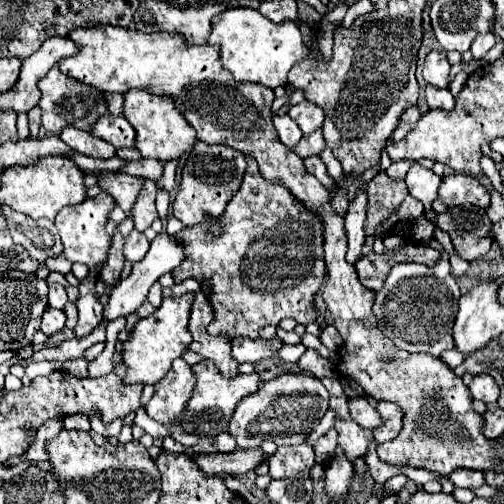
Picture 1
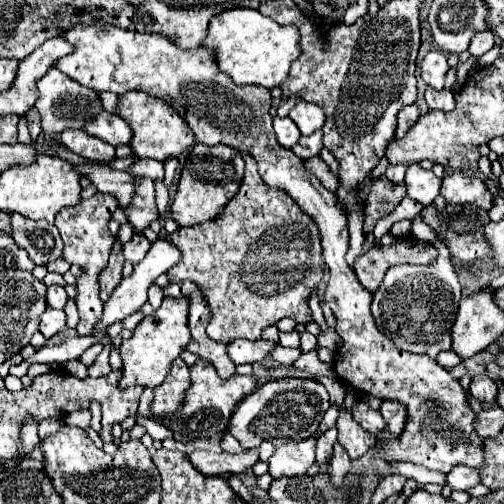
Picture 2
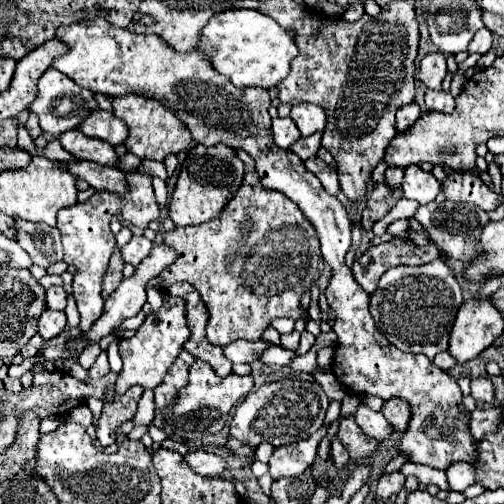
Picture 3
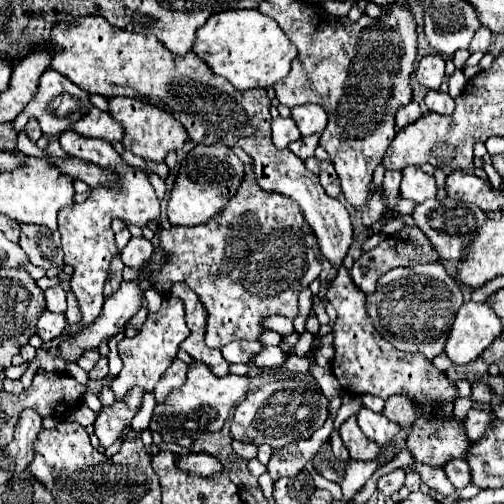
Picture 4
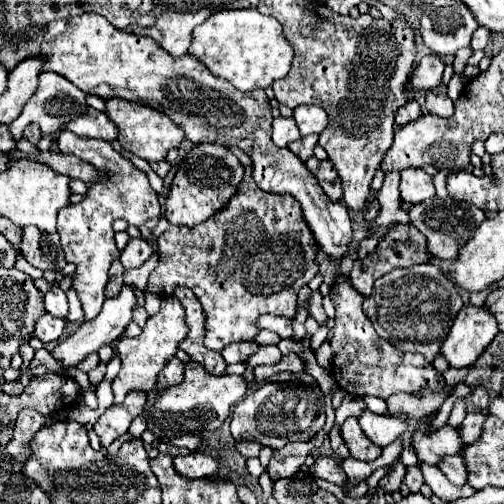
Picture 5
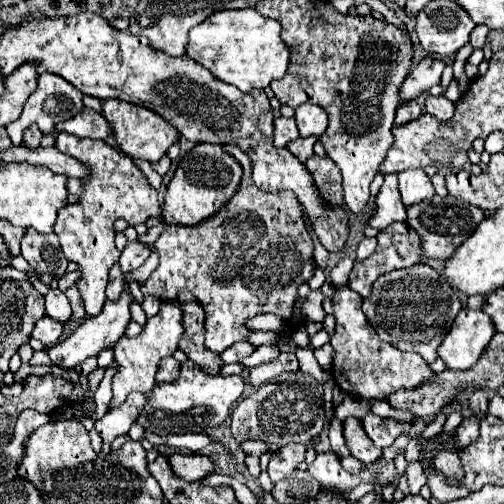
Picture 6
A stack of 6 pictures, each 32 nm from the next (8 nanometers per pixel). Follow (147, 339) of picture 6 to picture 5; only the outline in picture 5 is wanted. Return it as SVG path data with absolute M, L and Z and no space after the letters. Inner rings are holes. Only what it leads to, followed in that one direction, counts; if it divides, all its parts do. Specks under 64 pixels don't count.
M172 296L172 298L162 300L160 312L148 318L140 336L136 336L136 338L122 336L116 342L116 356L120 358L122 368L112 382L114 404L122 404L126 394L132 390L142 390L142 392L154 390L160 370L164 368L166 360L176 354L178 344L180 344L180 340L184 340L186 334L188 334L188 328L184 324L184 308L180 306L180 300L176 300L176 296Z

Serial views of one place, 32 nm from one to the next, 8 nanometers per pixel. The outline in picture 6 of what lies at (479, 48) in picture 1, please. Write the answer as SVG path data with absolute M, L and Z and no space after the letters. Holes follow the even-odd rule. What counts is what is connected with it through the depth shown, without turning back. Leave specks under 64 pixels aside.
M476 26L474 32L470 34L470 44L472 44L474 48L484 48L484 44L486 44L486 36L488 36L488 28L484 28L484 26Z

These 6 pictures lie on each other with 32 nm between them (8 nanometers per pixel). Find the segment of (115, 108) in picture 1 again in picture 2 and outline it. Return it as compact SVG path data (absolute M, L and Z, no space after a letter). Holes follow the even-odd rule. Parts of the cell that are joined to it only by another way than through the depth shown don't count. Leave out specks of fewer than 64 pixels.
M102 92L99 94L103 109L116 114L119 96L112 92Z

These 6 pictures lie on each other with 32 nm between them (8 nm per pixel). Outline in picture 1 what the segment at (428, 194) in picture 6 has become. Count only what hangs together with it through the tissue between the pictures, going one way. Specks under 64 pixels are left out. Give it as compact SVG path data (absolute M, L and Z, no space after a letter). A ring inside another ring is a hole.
M414 162L404 178L408 192L412 198L420 200L424 204L424 216L427 220L432 220L435 211L432 208L434 198L438 196L438 186L442 182L440 176L436 176L432 170L422 168L418 162Z

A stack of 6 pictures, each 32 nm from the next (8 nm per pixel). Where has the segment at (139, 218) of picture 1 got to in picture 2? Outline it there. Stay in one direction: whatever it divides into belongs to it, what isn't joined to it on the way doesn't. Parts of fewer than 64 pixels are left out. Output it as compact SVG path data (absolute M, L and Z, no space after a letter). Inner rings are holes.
M134 176L134 180L136 180L136 192L128 208L124 208L124 214L134 228L144 230L150 226L152 220L160 218L154 202L154 182L144 176Z

